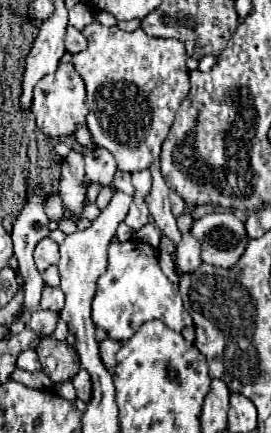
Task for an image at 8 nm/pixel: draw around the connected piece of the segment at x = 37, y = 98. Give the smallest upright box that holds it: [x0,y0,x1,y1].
[31,63,87,135]

